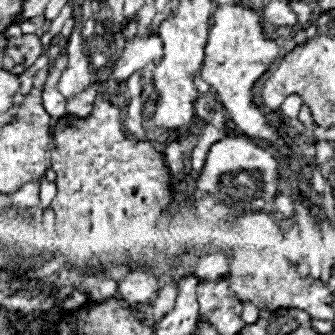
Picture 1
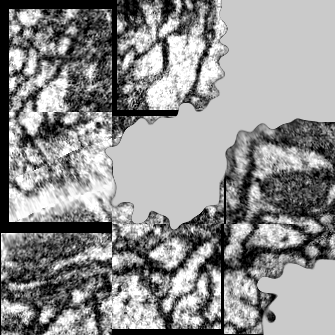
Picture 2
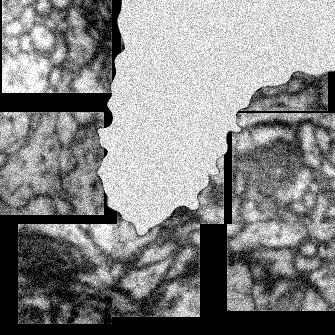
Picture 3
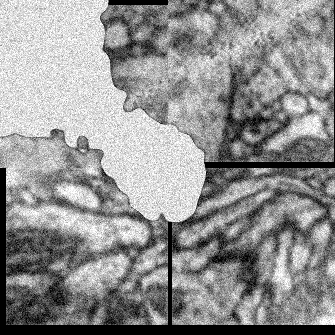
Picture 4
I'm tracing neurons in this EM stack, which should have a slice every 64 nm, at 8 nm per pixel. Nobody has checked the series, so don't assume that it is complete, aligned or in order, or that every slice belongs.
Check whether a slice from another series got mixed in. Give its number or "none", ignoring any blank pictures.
none

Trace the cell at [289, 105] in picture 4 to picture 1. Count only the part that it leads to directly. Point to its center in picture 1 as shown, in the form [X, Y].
[292, 108]

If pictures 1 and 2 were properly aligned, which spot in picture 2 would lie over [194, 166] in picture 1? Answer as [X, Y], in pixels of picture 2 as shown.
[235, 160]

